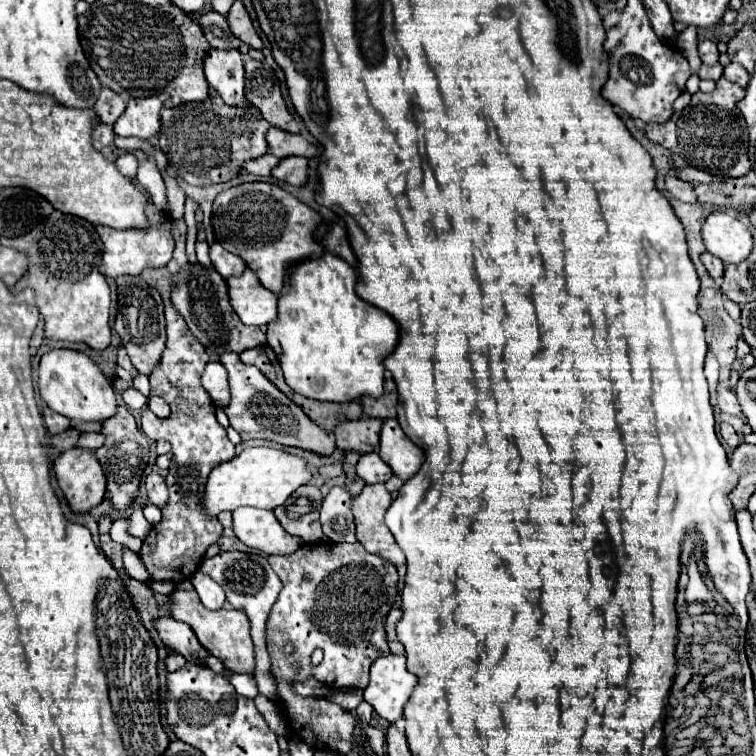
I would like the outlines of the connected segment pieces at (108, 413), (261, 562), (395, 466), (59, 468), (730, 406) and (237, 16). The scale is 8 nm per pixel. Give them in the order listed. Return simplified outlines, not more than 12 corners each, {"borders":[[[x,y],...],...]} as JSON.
{"borders":[[[53,349],[39,393],[73,421],[115,415],[111,381],[83,353]],[[225,553],[201,563],[249,617],[255,679],[277,703],[265,647],[267,615],[283,583],[267,557]],[[397,419],[383,421],[379,455],[403,481],[423,463],[423,449]],[[91,451],[59,453],[53,471],[73,513],[105,499]],[[717,385],[717,405],[723,413],[741,415],[735,393]],[[241,1],[227,13],[231,33],[253,49],[261,49],[259,35]]]}

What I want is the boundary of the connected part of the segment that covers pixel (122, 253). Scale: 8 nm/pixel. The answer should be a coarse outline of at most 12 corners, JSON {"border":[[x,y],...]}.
{"border":[[147,203],[145,229],[97,225],[101,273],[139,275],[173,255],[171,217]]}

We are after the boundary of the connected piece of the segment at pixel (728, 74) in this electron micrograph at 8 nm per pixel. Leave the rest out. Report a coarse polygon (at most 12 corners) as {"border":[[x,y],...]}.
{"border":[[729,63],[723,77],[747,87],[749,73],[739,63]]}

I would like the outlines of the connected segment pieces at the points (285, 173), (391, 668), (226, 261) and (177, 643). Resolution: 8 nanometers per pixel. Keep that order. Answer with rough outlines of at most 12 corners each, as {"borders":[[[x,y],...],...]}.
{"borders":[[[283,159],[271,175],[289,185],[307,183],[307,159]],[[405,655],[371,665],[365,701],[395,723],[417,685]],[[219,243],[209,249],[215,271],[227,279],[245,271],[243,259]],[[173,617],[153,625],[165,647],[187,663],[205,663],[207,651],[189,625]]]}

